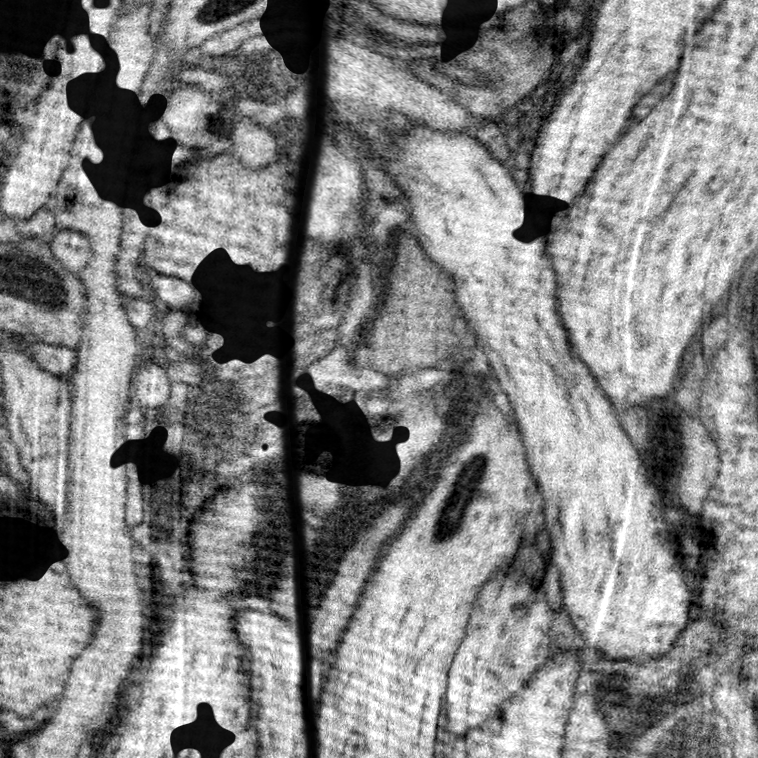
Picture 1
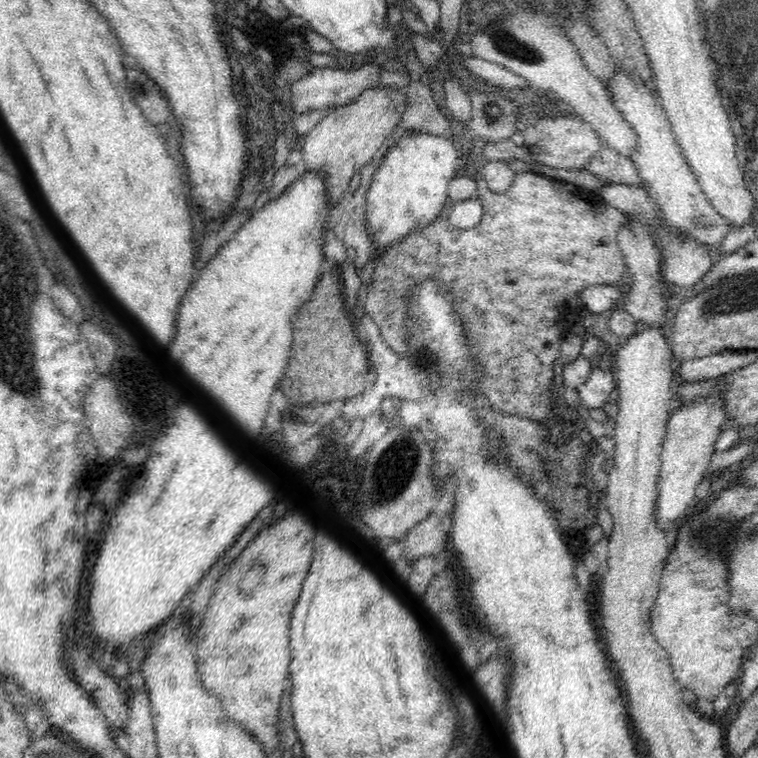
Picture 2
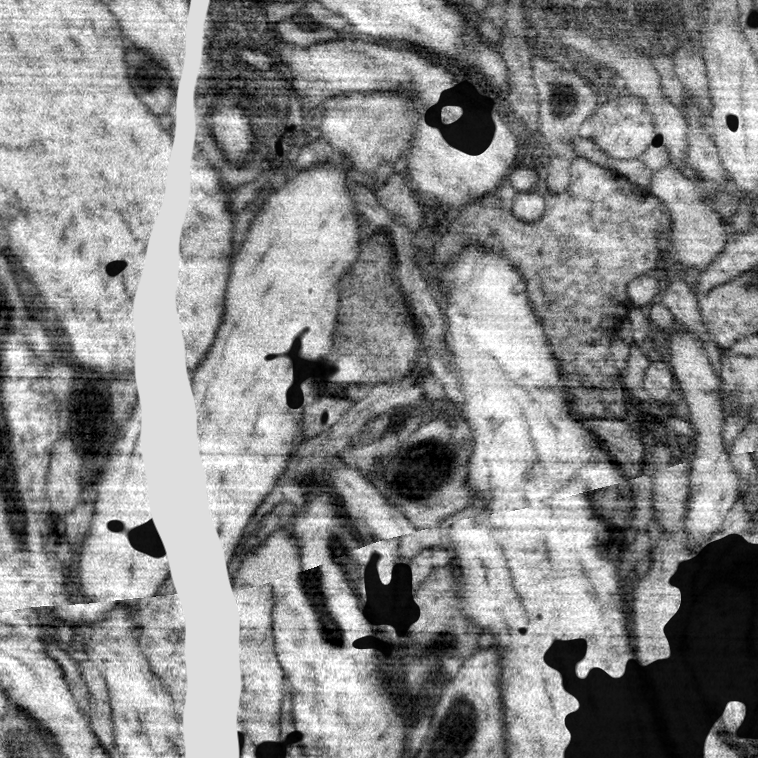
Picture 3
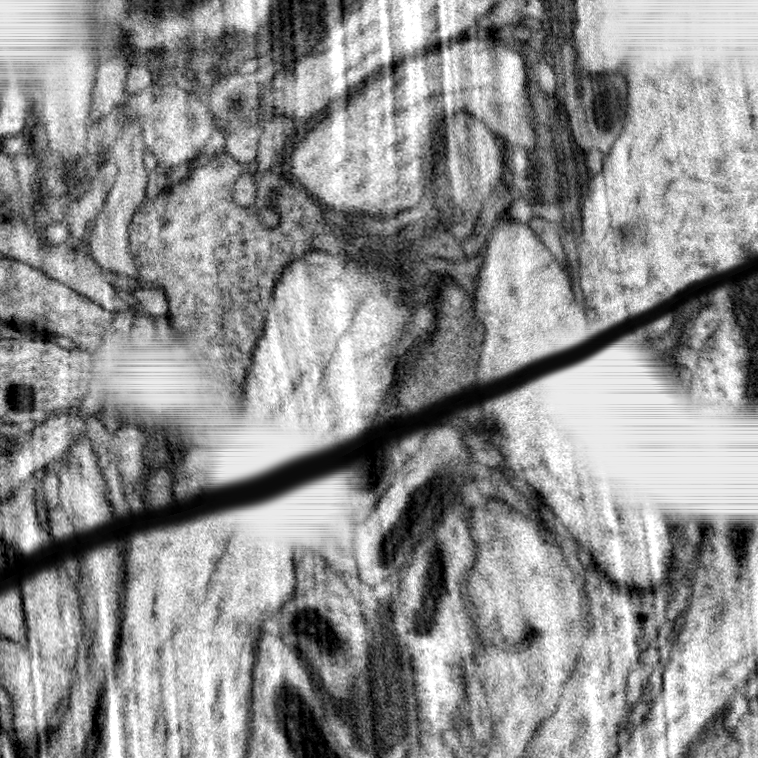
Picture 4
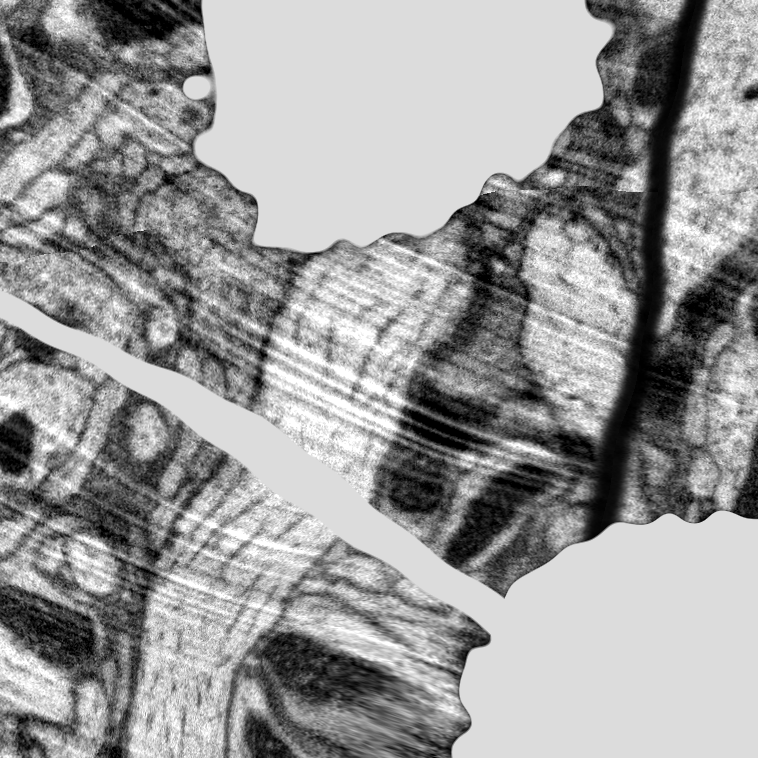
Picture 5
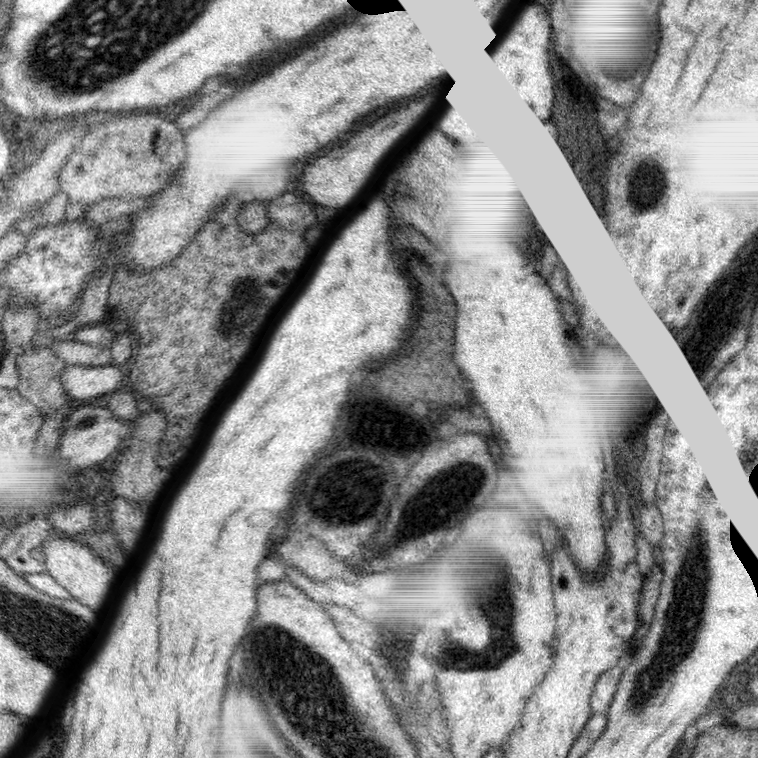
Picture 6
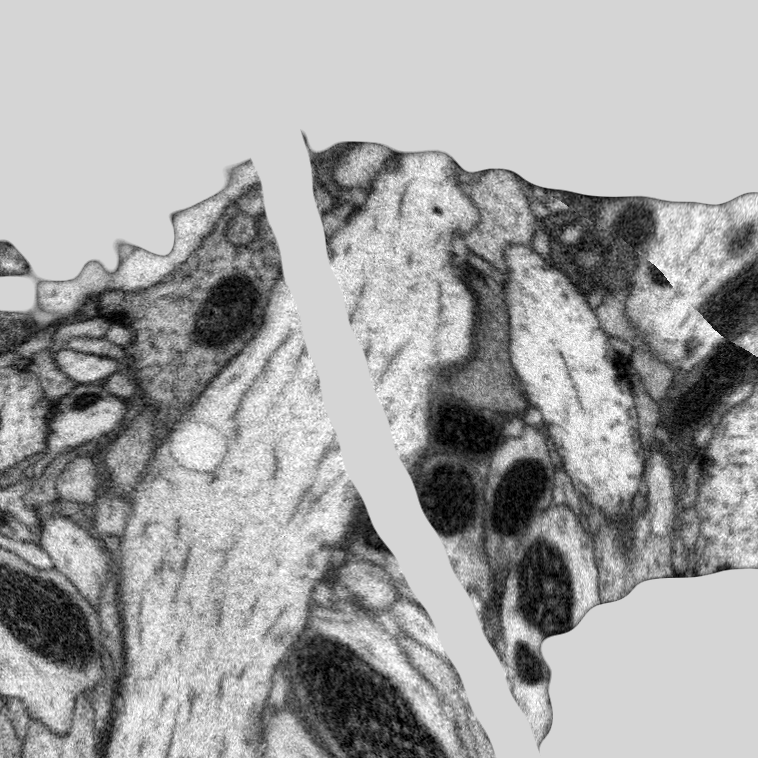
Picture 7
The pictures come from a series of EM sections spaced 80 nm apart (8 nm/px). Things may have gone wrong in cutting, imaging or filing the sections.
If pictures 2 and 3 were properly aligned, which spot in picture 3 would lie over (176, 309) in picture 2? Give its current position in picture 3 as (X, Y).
(229, 282)

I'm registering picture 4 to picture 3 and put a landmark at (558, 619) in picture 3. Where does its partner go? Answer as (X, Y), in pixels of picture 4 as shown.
(193, 584)

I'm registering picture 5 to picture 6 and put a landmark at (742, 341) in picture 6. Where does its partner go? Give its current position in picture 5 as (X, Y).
(733, 339)

